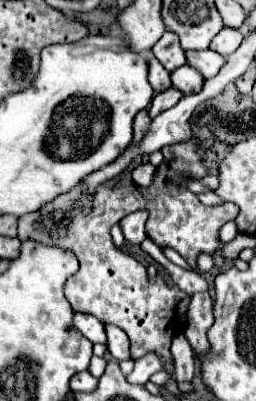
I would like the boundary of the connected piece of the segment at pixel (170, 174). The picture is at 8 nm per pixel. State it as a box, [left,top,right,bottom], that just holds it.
[17,146,239,360]

